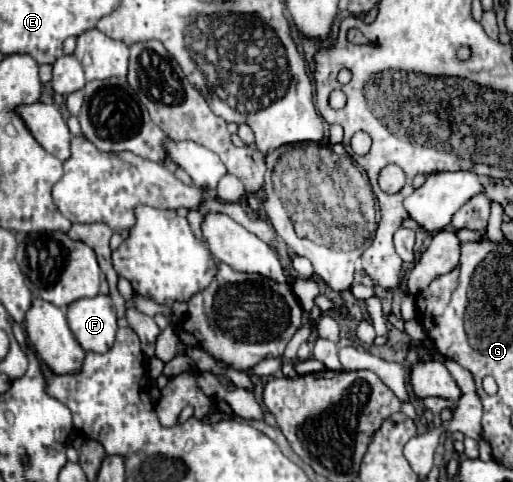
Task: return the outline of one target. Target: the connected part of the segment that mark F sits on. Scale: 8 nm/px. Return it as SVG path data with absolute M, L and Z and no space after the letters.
M94 296L72 302L66 318L74 338L86 352L108 352L118 332L116 308L110 296Z

